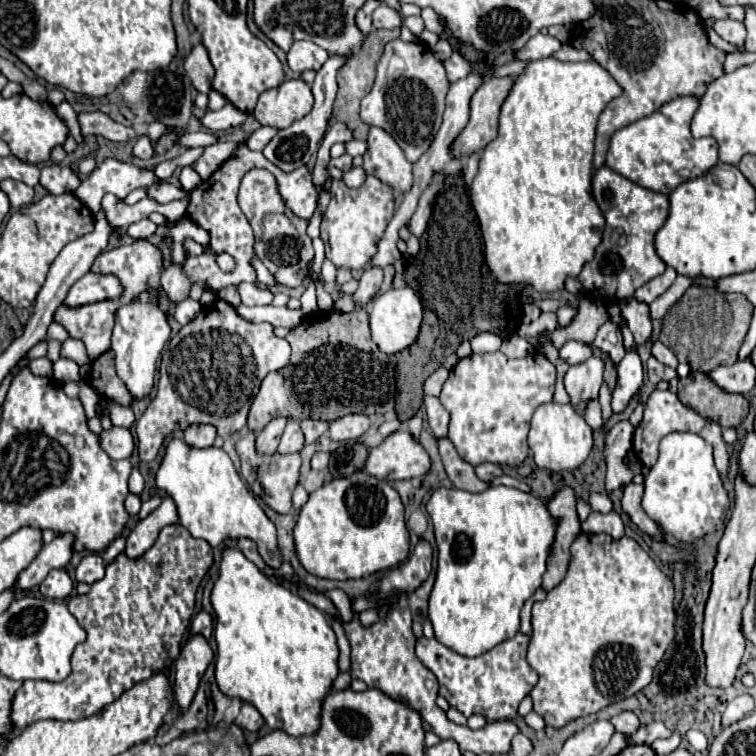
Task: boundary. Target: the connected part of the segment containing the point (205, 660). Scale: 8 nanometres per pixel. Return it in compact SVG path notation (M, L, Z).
M189 636L175 662L175 700L181 708L189 708L199 680L213 660L213 650L203 636Z

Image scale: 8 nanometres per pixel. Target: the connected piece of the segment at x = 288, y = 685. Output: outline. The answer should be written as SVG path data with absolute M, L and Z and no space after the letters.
M237 548L223 552L211 602L217 616L215 676L221 692L229 698L237 696L243 702L253 704L271 730L283 728L283 732L291 736L309 736L315 732L315 728L319 728L319 708L323 708L323 696L331 692L333 680L339 674L337 640L325 614L319 612L313 604L307 604L307 600L301 596L271 582Z

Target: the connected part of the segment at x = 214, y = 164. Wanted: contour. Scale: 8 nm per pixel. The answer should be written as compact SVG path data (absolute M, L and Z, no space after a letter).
M217 142L213 146L207 146L201 154L201 158L197 162L191 164L191 168L203 178L207 180L219 166L225 158L229 158L229 154L233 152L235 148L235 142Z

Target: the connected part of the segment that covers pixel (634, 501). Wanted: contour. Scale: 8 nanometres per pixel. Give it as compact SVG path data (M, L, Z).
M629 484L625 486L623 498L621 498L621 510L631 518L631 522L647 536L651 536L657 542L665 542L665 534L661 530L661 526L647 516L647 512L641 508L641 496L643 496L643 486L637 484Z

